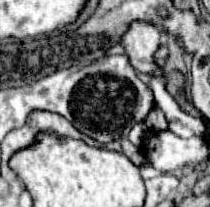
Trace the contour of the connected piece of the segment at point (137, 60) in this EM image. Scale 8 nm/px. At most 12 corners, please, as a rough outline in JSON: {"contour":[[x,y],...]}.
{"contour":[[134,22],[122,44],[138,72],[166,78],[154,54],[162,34],[148,22]]}

